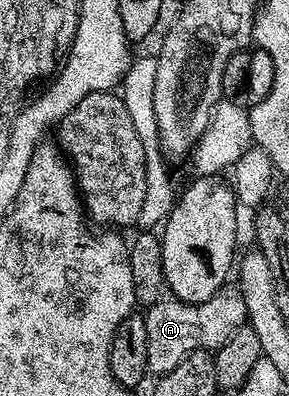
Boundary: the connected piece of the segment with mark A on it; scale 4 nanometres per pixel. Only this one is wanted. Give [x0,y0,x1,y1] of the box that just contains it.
[144,287,246,375]

